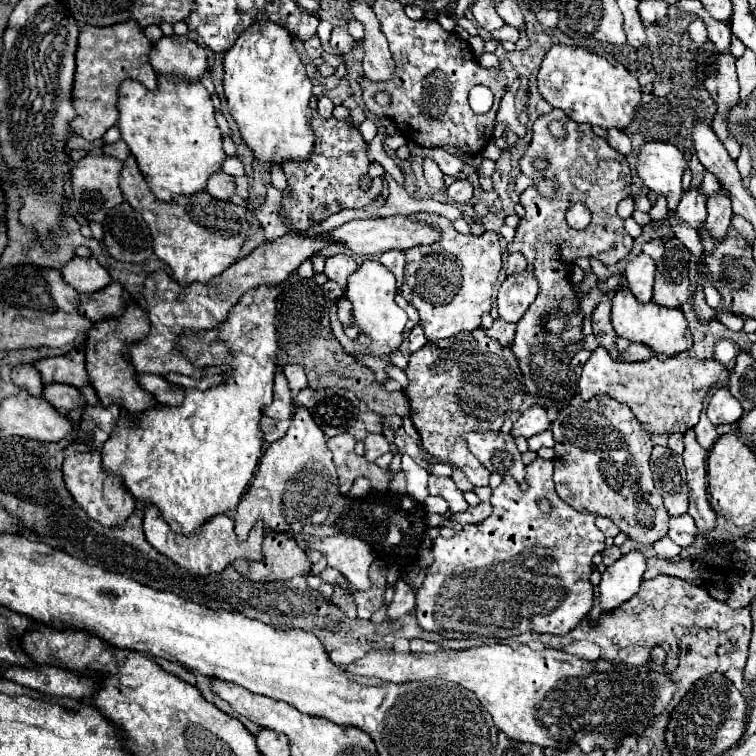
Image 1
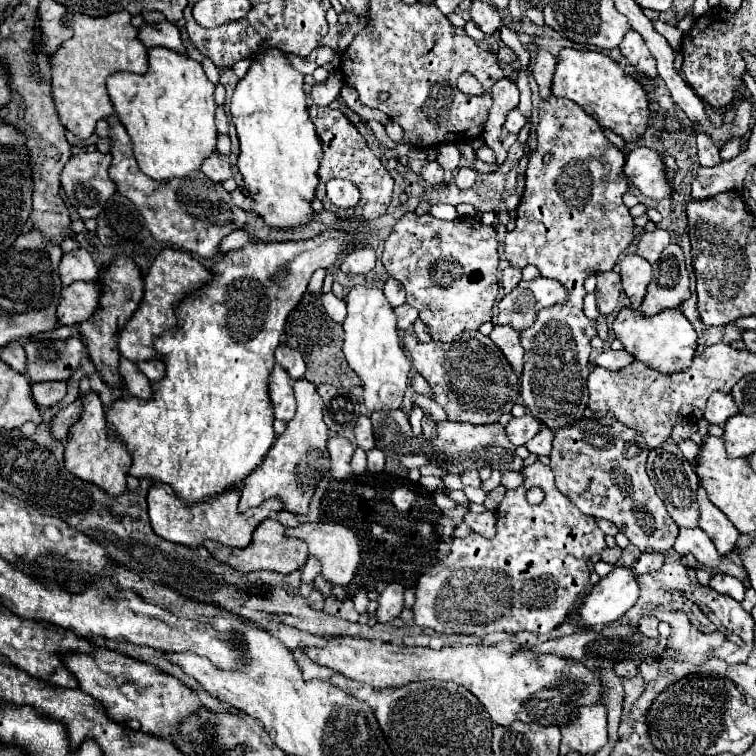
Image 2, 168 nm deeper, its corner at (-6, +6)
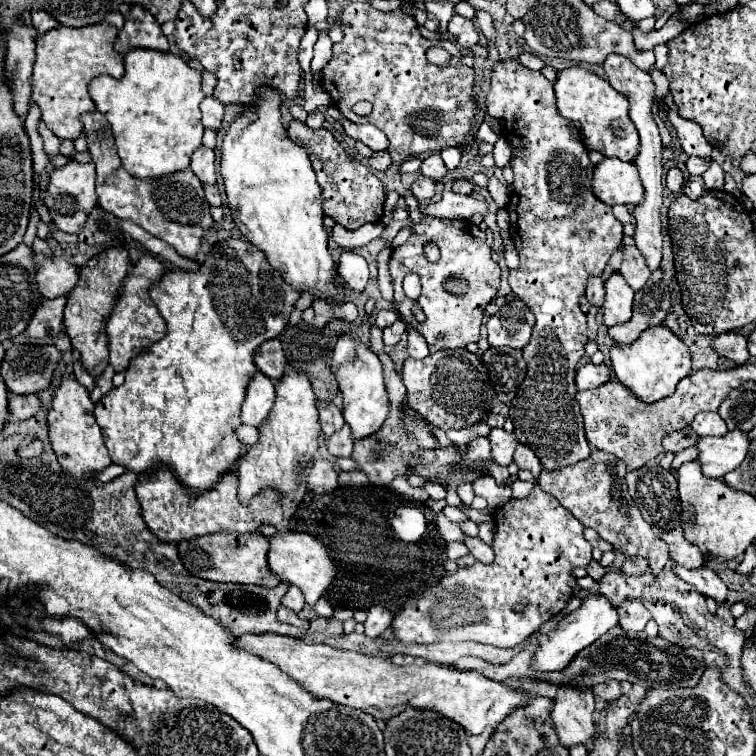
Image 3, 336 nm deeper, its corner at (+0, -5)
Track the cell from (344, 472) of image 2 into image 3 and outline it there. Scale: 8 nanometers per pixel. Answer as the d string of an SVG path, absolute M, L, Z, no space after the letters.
M318 459L314 461L312 469L310 469L310 475L306 479L306 487L314 493L330 493L338 487L338 473L336 469L332 467L332 463L324 461L324 459Z

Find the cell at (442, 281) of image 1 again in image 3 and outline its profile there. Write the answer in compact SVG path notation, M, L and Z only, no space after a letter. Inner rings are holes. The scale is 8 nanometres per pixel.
M424 215L422 223L414 223L410 239L392 251L390 273L394 277L394 307L408 325L416 327L416 331L424 335L432 353L440 349L458 349L480 339L482 307L496 297L500 287L500 267L492 261L490 253L486 233L472 221L440 219L430 215ZM428 241L436 243L440 249L440 259L436 263L430 263L424 257L424 245ZM406 273L416 273L420 277L422 293L418 303L426 313L424 323L418 323L412 317L412 299L402 293L402 279Z

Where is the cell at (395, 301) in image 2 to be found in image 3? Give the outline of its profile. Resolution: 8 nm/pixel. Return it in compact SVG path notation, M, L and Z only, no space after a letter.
M382 309L382 311L378 311L378 315L376 315L376 321L374 321L374 323L376 323L380 329L386 329L386 327L388 327L388 325L392 325L396 319L398 319L398 317L396 317L396 313L394 313L394 311L384 311L384 309Z

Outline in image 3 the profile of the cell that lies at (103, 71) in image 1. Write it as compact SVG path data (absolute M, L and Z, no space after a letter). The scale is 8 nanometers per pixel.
M98 23L92 27L56 27L36 37L36 61L32 75L32 99L42 109L42 121L60 139L76 139L82 133L80 115L94 111L94 101L88 95L88 83L102 75L124 75L124 59L112 49L116 39L116 27Z

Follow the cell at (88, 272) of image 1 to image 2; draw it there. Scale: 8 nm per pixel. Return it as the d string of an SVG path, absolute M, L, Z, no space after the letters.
M86 248L72 250L62 256L60 262L60 280L62 284L72 284L72 282L96 282L100 278L102 270L96 266L94 258Z

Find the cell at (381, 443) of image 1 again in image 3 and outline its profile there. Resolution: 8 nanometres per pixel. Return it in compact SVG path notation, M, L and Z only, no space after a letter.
M344 425L334 435L326 437L326 449L334 457L350 457L352 455L352 431L348 425Z

